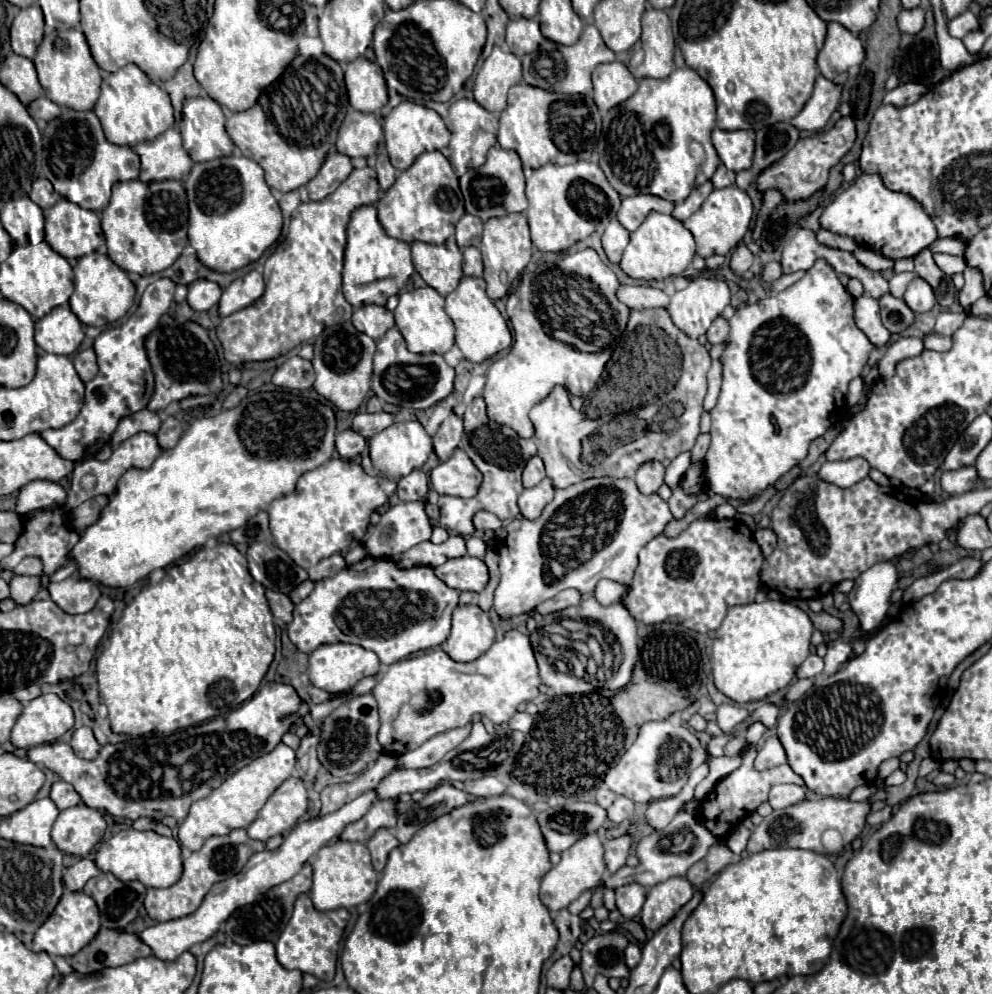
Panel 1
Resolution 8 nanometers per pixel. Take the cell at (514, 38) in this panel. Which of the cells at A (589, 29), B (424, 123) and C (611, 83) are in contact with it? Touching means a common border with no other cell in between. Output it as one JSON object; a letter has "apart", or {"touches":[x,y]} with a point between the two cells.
{"A":{"touches":[534,50]},"B":"apart","C":"apart"}

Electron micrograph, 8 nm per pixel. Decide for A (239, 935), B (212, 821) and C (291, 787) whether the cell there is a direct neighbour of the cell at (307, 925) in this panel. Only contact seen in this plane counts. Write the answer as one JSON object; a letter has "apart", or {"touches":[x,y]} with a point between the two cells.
{"A":{"touches":[290,916]},"B":"apart","C":"apart"}

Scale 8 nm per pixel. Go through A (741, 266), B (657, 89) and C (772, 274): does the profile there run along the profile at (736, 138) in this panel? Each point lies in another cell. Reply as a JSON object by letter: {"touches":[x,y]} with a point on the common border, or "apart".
{"A":"apart","B":{"touches":[714,146]},"C":"apart"}

